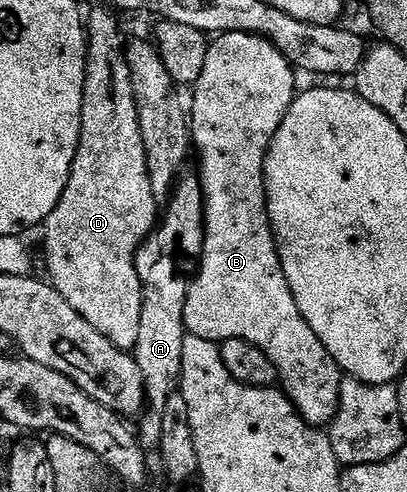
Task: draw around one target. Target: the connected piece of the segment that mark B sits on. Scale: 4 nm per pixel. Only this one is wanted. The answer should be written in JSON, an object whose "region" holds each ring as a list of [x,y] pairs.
{"region":[[[220,34],[210,42],[204,72],[200,72],[200,80],[192,87],[194,110],[192,106],[188,114],[196,158],[198,154],[202,161],[200,181],[202,197],[206,199],[206,239],[198,274],[190,284],[184,320],[189,333],[209,342],[221,344],[235,338],[256,344],[256,348],[276,364],[281,389],[297,408],[298,415],[310,426],[326,428],[338,414],[344,375],[324,348],[320,336],[316,336],[308,320],[300,316],[300,308],[296,308],[274,243],[270,214],[266,210],[266,153],[270,151],[270,142],[282,117],[296,97],[294,74],[296,70],[292,63],[268,39],[258,34]]]}

